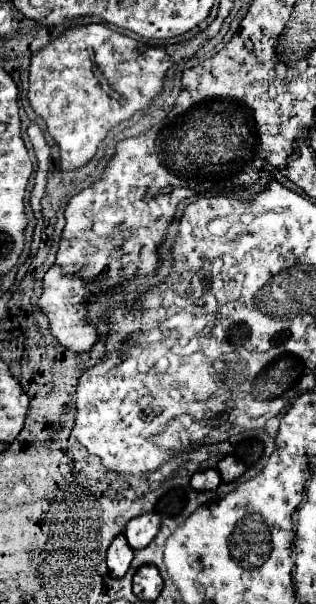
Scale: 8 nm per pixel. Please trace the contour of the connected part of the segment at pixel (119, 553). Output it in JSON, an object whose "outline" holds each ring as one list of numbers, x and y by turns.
{"outline":[[118,535,112,541,110,549,108,549,108,569,110,569,110,575,114,579,124,577,124,573,128,571,128,567,132,563,132,557,134,557,132,547,128,547,128,541,124,539,124,535]]}

